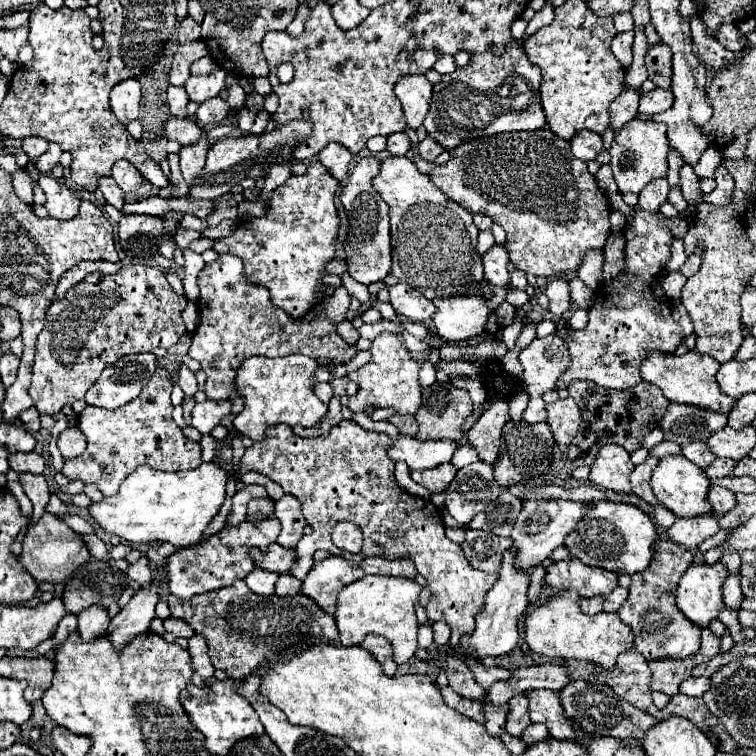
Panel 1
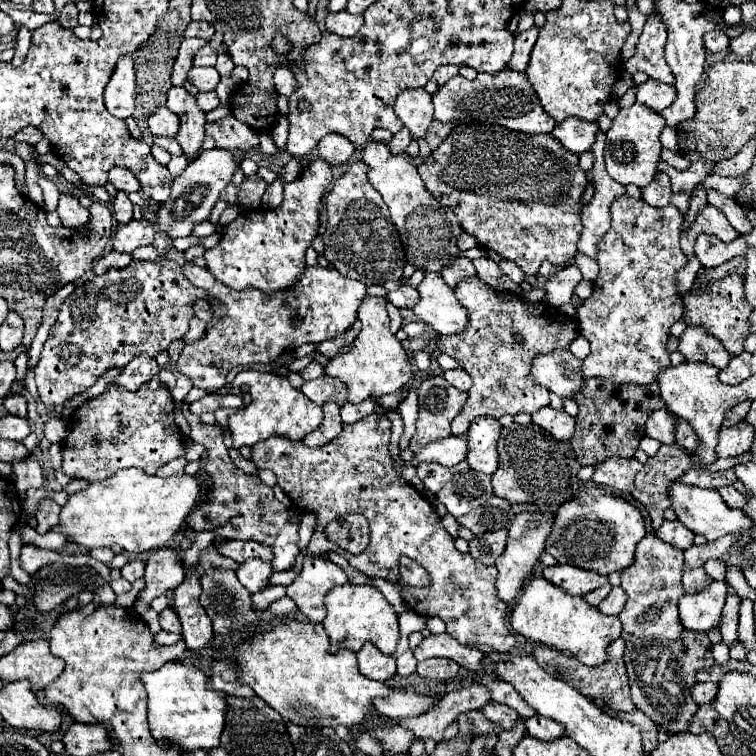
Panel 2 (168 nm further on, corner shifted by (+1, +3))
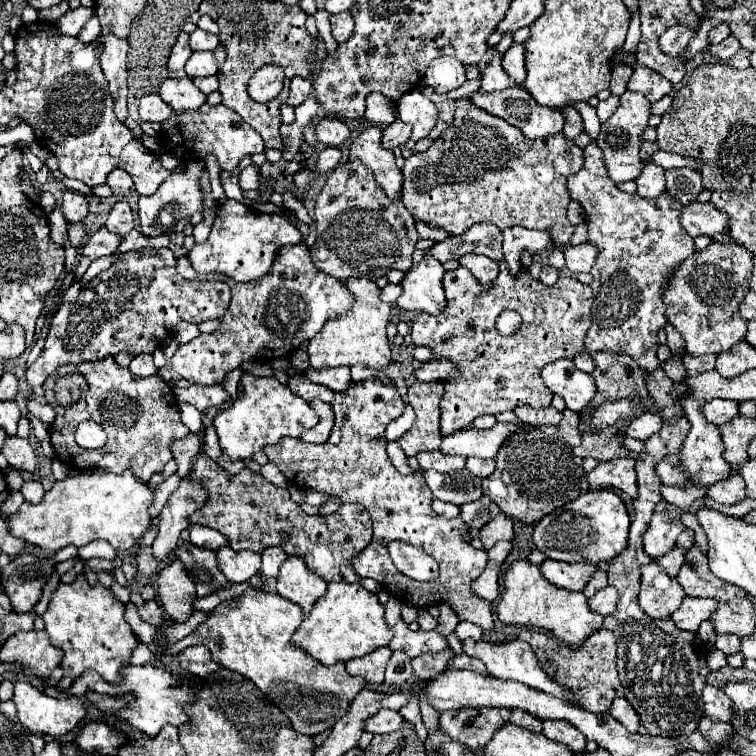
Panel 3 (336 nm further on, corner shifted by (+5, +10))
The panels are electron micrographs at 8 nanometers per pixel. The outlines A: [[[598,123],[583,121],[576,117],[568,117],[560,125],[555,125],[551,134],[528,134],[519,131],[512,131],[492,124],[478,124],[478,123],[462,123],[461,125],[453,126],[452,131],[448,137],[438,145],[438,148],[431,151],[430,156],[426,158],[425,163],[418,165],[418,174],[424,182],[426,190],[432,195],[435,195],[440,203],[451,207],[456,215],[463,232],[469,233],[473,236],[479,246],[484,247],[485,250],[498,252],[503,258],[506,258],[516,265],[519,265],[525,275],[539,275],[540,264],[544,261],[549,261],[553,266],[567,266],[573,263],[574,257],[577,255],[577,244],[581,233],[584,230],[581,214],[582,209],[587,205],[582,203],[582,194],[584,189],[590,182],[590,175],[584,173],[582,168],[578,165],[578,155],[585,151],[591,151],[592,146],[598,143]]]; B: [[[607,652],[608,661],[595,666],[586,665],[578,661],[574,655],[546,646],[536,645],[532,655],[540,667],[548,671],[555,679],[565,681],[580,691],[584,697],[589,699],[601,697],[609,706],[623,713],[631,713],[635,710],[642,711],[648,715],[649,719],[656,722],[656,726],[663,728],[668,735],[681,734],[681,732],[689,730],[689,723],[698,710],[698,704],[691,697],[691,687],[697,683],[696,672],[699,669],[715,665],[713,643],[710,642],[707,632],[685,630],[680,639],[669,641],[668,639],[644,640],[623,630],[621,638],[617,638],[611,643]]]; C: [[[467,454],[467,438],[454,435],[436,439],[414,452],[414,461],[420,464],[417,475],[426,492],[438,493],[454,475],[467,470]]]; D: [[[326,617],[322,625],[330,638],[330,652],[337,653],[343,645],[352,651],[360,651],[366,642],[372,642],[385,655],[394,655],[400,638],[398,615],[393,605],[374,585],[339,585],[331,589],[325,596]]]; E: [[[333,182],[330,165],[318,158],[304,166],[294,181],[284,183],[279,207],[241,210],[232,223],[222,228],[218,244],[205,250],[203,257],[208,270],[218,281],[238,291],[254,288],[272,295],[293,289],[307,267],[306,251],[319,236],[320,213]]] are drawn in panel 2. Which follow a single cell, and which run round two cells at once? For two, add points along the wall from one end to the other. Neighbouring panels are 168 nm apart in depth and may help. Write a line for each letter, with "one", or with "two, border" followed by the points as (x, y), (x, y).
A: two, border (550, 134), (564, 146), (577, 155)
B: two, border (620, 638), (625, 642), (622, 660), (627, 674), (631, 701), (637, 709)
C: two, border (465, 460), (451, 466), (436, 462), (420, 464)
D: one
E: one

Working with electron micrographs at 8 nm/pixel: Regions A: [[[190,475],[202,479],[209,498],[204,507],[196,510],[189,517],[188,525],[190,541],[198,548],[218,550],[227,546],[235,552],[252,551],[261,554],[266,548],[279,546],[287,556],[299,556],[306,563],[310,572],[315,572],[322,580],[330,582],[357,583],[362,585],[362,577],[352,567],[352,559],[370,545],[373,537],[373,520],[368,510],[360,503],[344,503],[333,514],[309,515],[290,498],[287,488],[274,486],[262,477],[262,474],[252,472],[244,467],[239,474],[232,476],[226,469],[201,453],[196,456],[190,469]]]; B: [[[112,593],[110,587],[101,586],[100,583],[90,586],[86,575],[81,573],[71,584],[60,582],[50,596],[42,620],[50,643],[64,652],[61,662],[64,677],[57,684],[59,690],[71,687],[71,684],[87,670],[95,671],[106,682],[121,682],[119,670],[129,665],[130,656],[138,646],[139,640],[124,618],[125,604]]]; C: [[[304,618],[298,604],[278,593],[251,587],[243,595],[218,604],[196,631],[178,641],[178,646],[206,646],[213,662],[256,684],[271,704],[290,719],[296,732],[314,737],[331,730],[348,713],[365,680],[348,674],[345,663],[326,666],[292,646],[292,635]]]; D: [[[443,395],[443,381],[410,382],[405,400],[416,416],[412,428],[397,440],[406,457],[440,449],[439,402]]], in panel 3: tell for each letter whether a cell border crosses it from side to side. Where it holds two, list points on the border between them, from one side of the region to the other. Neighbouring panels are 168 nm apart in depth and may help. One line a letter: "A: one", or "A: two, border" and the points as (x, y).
A: two, border (190, 524), (199, 523), (216, 529), (227, 538), (228, 544)
B: one
C: one
D: one

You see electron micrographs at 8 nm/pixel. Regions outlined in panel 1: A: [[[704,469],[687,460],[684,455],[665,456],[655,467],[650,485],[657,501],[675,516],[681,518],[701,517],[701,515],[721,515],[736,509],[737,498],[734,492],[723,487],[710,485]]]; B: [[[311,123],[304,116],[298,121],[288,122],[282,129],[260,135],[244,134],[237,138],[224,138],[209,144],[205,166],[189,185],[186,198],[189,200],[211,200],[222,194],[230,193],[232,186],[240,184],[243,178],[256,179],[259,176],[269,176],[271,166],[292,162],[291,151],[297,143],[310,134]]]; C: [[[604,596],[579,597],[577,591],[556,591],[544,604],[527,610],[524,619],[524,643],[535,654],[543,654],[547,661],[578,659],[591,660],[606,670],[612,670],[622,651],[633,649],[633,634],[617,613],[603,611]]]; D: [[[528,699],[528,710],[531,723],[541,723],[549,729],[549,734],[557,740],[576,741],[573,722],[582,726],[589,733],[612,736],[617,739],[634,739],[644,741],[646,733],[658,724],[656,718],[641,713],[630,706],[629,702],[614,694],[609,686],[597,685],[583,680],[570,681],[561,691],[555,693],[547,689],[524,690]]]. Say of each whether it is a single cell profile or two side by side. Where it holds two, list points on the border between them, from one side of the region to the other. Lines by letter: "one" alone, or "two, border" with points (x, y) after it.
A: two, border (710, 485), (707, 492), (707, 500), (715, 513)
B: one
C: two, border (580, 597), (578, 606), (584, 613), (594, 614), (602, 611)
D: two, border (558, 693), (557, 696), (562, 705), (562, 710), (572, 722)

